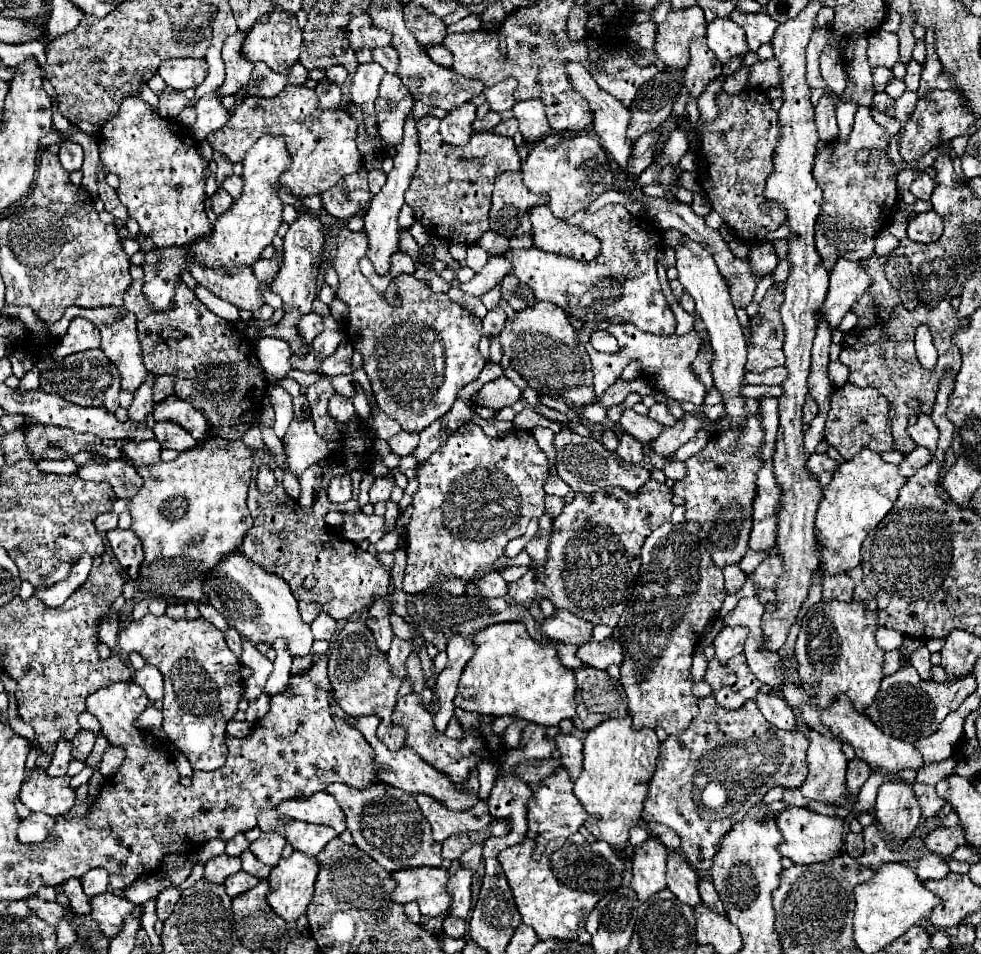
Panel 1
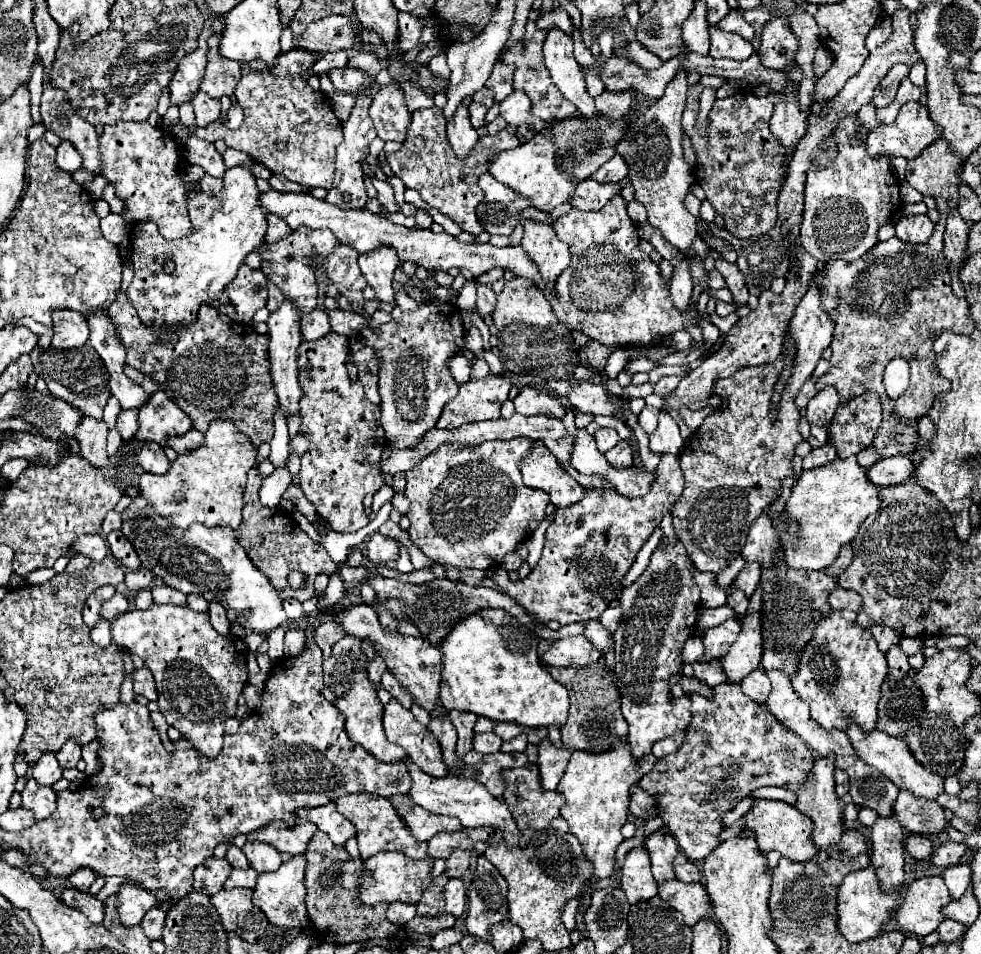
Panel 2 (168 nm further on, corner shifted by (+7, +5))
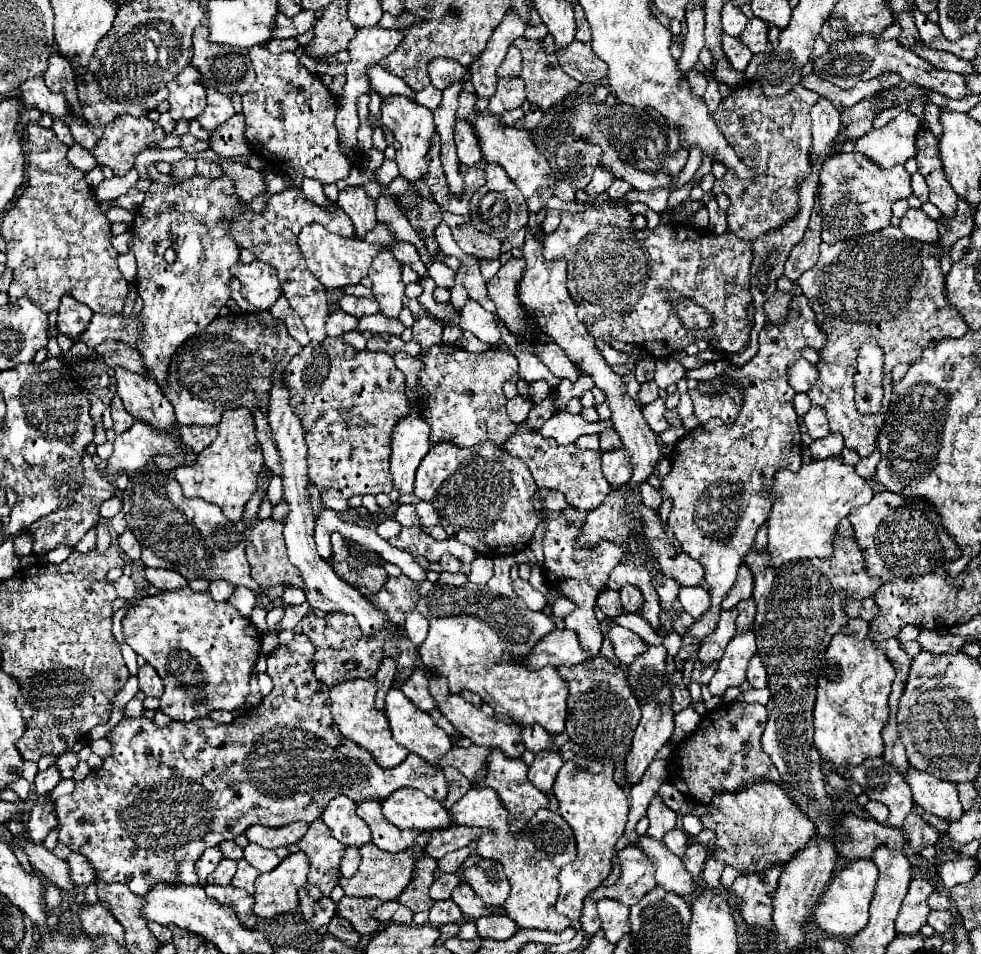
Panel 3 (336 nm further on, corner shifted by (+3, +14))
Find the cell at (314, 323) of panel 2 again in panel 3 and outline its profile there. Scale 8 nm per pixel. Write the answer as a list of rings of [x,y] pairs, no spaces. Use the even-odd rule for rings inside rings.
[[[337,310],[327,320],[327,336],[341,336],[345,332],[355,332],[359,320],[343,310]]]

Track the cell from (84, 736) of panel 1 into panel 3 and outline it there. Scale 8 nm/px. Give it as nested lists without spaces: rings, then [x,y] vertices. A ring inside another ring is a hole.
[[[69,752],[69,754],[61,754],[59,760],[57,760],[57,768],[59,768],[59,774],[61,778],[71,778],[73,776],[73,770],[77,766],[77,754]]]

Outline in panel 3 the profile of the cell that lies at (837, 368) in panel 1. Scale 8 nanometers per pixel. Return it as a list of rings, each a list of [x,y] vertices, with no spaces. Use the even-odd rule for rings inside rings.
[[[811,408],[805,418],[803,418],[807,432],[811,434],[811,438],[825,438],[829,434],[829,426],[827,426],[827,416],[819,410],[819,408]]]

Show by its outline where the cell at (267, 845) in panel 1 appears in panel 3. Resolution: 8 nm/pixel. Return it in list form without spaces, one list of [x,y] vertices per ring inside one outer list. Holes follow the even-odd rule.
[[[247,844],[245,848],[245,860],[255,866],[259,872],[271,872],[277,868],[285,858],[289,856],[287,848],[275,848],[275,850],[265,850],[257,844]]]

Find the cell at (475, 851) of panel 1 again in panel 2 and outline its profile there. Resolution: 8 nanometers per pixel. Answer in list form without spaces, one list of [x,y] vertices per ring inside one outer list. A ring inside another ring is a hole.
[[[463,849],[453,851],[447,859],[447,877],[461,877],[463,871],[469,867],[469,863],[471,863],[469,851],[463,851]]]

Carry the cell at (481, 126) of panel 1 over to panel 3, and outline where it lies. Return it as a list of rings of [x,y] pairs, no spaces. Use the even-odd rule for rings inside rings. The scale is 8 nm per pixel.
[[[461,92],[459,94],[459,106],[457,106],[457,118],[467,118],[471,114],[475,114],[475,94],[469,92]]]

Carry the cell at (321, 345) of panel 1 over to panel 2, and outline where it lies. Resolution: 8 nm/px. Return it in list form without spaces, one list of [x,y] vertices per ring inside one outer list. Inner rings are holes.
[[[329,333],[317,341],[303,341],[303,375],[299,377],[299,383],[303,383],[303,395],[301,395],[301,427],[299,433],[309,437],[309,449],[301,457],[301,469],[299,469],[299,479],[301,479],[301,489],[305,497],[315,505],[317,513],[329,521],[333,531],[339,533],[353,533],[359,531],[369,523],[369,517],[365,515],[363,507],[363,497],[367,493],[379,491],[383,485],[383,479],[375,475],[375,463],[381,459],[381,451],[387,445],[385,431],[379,421],[379,405],[373,405],[365,399],[363,385],[355,383],[351,385],[345,361],[349,355],[349,339],[339,333]]]

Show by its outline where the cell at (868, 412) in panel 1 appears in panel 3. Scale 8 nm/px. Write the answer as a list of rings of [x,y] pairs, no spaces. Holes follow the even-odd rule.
[[[867,340],[855,368],[855,402],[861,414],[875,414],[883,400],[883,350],[875,340]]]

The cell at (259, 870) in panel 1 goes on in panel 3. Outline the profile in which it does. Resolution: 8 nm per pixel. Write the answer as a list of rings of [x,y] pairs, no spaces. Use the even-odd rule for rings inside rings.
[[[233,840],[221,842],[219,844],[219,850],[223,852],[223,858],[231,858],[231,860],[241,860],[243,858],[243,850]]]

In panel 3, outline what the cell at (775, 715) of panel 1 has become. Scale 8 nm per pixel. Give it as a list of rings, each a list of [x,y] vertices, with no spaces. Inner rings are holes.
[[[753,656],[749,660],[749,666],[747,666],[747,684],[751,688],[765,688],[767,686],[765,666],[763,666],[763,662],[761,662],[759,656]]]

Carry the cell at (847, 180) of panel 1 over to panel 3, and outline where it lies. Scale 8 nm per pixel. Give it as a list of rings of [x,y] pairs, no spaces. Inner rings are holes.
[[[835,154],[827,158],[821,168],[821,202],[823,202],[823,242],[835,244],[837,240],[851,240],[869,232],[889,226],[891,206],[901,198],[909,198],[911,176],[905,166],[883,170],[861,154]]]

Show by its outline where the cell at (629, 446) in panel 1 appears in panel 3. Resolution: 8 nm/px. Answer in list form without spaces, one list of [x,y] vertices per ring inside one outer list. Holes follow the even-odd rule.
[[[623,448],[603,452],[601,466],[611,490],[617,490],[621,484],[627,482],[627,478],[631,478],[631,466],[627,466],[627,452]]]

